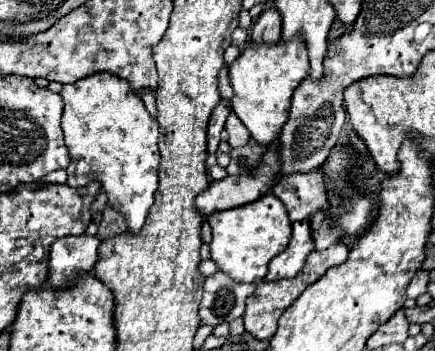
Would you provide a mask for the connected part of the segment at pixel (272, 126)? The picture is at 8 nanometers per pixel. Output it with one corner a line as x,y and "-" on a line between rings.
295,37
287,43
275,43
275,45
247,45
247,49
233,61
233,65
229,67
229,79
233,85
233,99
231,99
231,109
233,113
241,119
241,123
247,125
251,139
257,141
259,145
269,145
273,143
279,133
281,127
285,125
285,121
289,119
289,105
291,105
291,95
293,91
299,87
299,83
307,77
309,71
309,57
305,51
305,43
301,37

